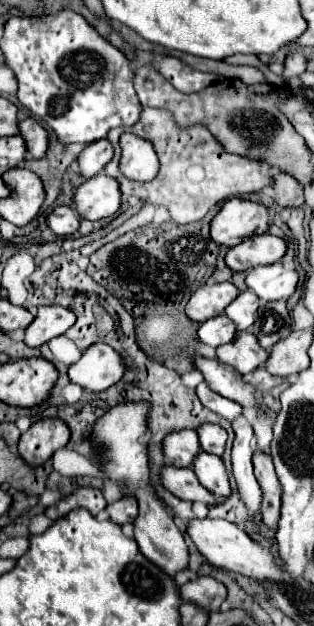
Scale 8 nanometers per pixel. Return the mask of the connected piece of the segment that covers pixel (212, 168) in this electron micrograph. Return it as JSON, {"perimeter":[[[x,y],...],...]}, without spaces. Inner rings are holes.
{"perimeter":[[[144,108],[142,118],[136,126],[130,128],[112,128],[108,132],[108,140],[114,148],[114,158],[104,166],[104,172],[118,180],[124,196],[136,196],[142,202],[150,202],[156,206],[164,206],[170,212],[170,218],[178,224],[190,224],[208,214],[208,210],[228,198],[240,194],[252,194],[272,184],[272,178],[260,172],[260,162],[250,162],[248,158],[240,158],[236,154],[224,152],[224,148],[212,138],[208,128],[180,128],[176,126],[172,114],[160,108]],[[122,132],[132,132],[136,136],[148,138],[154,144],[154,150],[160,160],[158,176],[152,182],[132,182],[124,178],[118,170],[120,162],[120,146],[118,138]]]}

